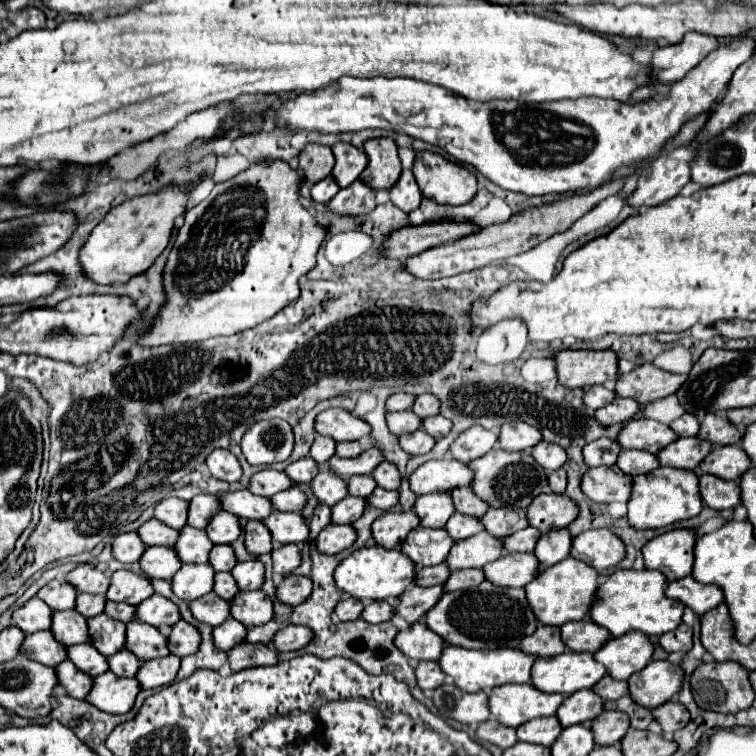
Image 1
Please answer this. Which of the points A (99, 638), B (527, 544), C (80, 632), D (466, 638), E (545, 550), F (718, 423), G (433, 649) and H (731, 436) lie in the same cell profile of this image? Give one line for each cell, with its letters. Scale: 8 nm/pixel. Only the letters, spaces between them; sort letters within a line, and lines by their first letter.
A
B
C
D
E
F H
G

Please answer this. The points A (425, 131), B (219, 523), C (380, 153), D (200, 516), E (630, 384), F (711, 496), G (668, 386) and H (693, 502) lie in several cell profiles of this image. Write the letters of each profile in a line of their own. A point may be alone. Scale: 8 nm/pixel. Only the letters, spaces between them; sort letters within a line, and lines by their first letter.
A
B
C
D
E G
F
H

